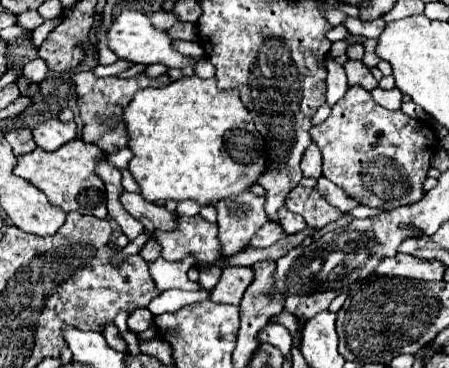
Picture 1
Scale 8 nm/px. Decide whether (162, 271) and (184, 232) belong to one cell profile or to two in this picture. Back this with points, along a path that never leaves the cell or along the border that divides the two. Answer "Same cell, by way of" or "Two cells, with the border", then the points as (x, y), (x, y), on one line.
Two cells, with the border (161, 257), (168, 262), (179, 262), (183, 261), (184, 258), (193, 257), (196, 266)

